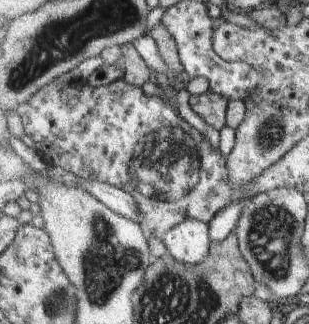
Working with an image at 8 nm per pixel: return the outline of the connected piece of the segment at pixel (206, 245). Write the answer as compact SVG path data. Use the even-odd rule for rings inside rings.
M189 218L170 229L162 241L177 261L200 264L211 251L211 229L208 223Z

